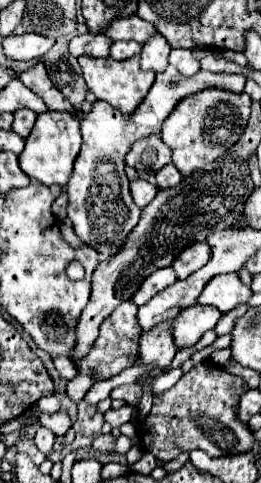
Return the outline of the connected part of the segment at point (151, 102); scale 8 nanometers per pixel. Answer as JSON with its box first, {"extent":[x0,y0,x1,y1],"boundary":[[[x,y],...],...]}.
{"extent":[68,66,244,258],"boundary":[[[168,66],[166,72],[156,76],[152,90],[144,98],[144,104],[136,108],[134,114],[124,116],[108,102],[94,102],[90,114],[82,118],[82,150],[76,160],[76,168],[68,180],[68,218],[74,224],[74,232],[82,238],[84,244],[92,246],[104,258],[118,252],[124,244],[128,232],[138,224],[140,208],[134,204],[128,178],[124,174],[124,156],[132,148],[132,144],[150,134],[158,134],[162,122],[174,110],[182,96],[190,96],[200,88],[228,88],[230,92],[244,92],[244,76],[242,74],[212,74],[200,70],[192,78],[184,78],[178,74],[174,66]]]}

